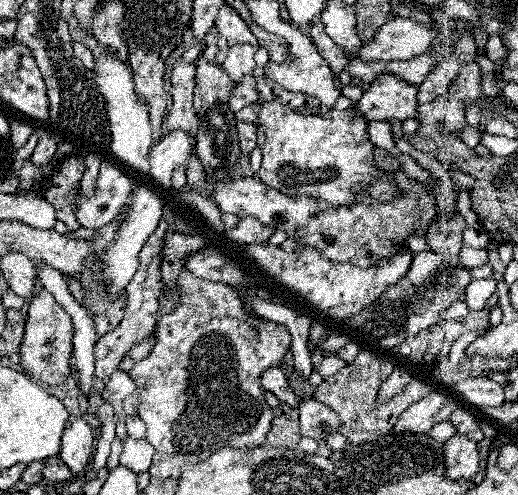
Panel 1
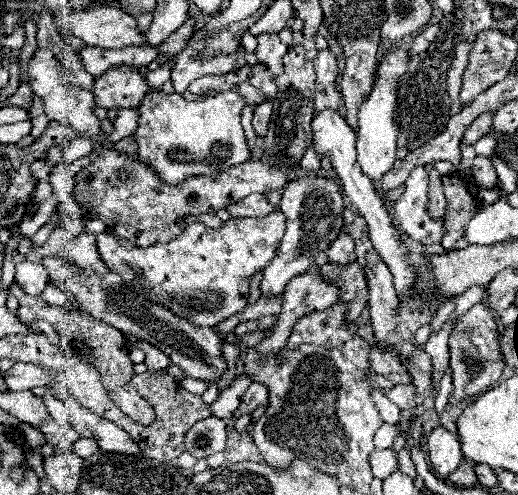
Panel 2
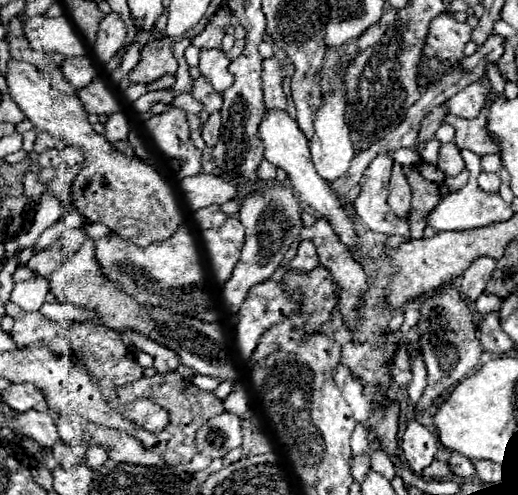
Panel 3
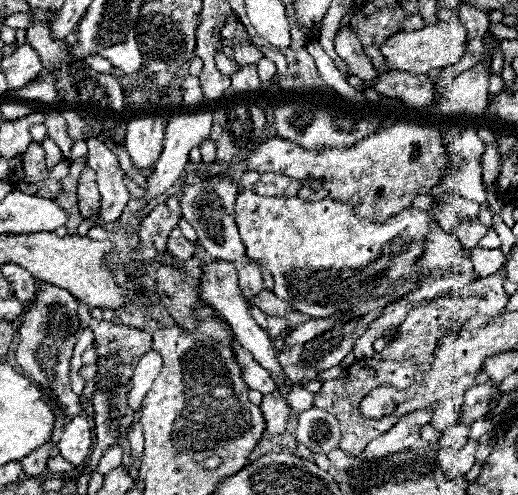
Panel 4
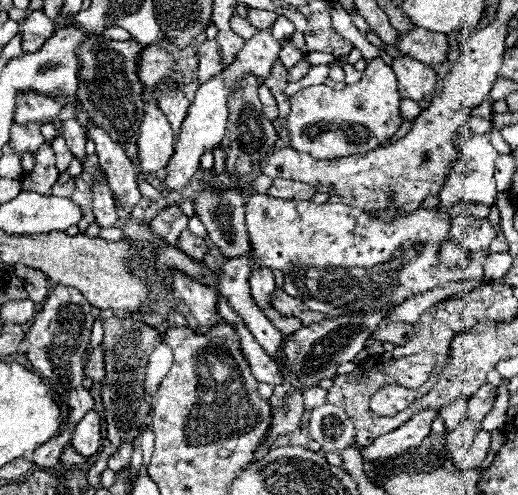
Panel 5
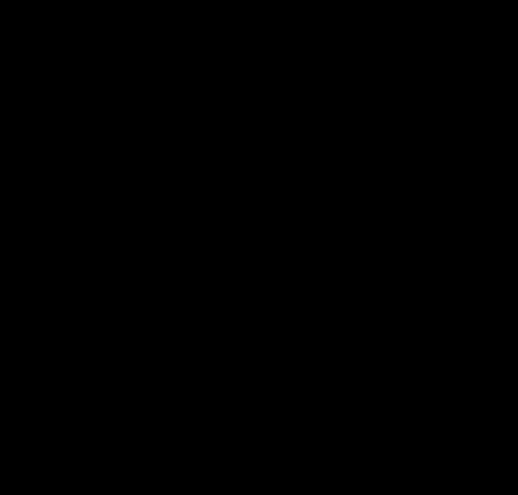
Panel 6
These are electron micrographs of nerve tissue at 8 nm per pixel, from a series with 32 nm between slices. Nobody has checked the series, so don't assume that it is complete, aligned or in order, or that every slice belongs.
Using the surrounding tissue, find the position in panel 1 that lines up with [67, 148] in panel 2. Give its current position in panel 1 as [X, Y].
[442, 162]

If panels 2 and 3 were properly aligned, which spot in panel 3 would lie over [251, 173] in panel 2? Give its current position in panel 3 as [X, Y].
[206, 185]

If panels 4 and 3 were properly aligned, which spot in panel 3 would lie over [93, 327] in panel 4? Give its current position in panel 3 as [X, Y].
[400, 334]

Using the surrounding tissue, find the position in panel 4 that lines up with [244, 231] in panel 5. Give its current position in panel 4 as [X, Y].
[234, 231]

